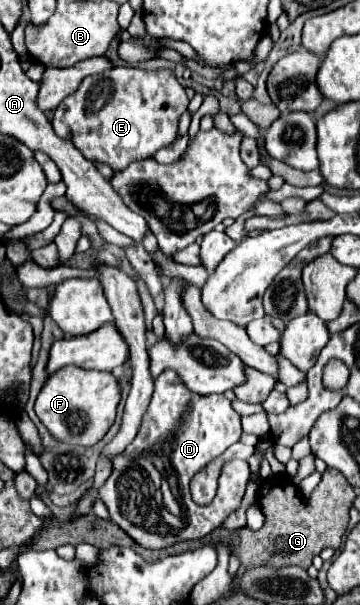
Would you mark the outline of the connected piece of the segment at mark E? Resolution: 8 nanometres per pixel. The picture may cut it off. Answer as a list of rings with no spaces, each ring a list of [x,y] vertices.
[[[117,66],[105,76],[85,78],[79,90],[55,110],[53,130],[75,144],[87,160],[99,160],[113,170],[127,168],[133,160],[153,156],[177,138],[179,116],[189,98],[171,70],[143,70]]]

